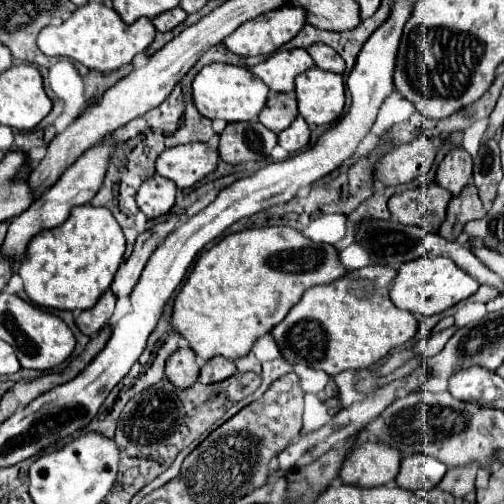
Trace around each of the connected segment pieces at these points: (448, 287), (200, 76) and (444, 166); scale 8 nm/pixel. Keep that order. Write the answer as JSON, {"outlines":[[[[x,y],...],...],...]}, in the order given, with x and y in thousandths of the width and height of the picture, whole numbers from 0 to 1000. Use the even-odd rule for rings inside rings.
{"outlines":[[[[831,510],[792,530],[788,550],[776,565],[776,593],[796,613],[851,629],[863,621],[879,621],[903,601],[935,589],[946,573],[950,562],[891,510]]],[[[446,125],[411,129],[391,145],[383,161],[387,212],[411,236],[442,236],[450,244],[502,240],[514,232],[518,216],[526,212],[530,192],[534,192],[534,173],[510,149],[494,145],[490,133],[474,129],[446,129]]],[[[899,292],[867,331],[867,363],[895,383],[911,383],[938,359],[935,335],[935,308],[919,292]]]]}

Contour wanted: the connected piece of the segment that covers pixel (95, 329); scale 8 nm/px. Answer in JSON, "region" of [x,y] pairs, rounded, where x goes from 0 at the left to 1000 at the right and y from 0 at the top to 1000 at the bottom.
{"region":[[[212,577],[208,585],[200,585],[200,593],[188,601],[188,609],[153,621],[149,645],[157,649],[157,657],[165,665],[188,669],[196,661],[196,653],[204,653],[216,641],[220,625],[224,625],[224,609],[228,609],[228,589],[220,585],[220,577]]]}

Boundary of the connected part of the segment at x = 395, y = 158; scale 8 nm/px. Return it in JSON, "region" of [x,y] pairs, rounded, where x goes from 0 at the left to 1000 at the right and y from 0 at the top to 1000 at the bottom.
{"region":[[[827,272],[815,284],[788,288],[776,304],[748,319],[748,359],[756,359],[760,367],[819,359],[827,347],[851,339],[867,292],[871,276],[851,272]]]}

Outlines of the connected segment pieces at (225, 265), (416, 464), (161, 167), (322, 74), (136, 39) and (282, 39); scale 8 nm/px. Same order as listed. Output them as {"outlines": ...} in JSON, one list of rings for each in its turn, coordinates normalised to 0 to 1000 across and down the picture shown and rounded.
{"outlines":[[[[518,450],[518,454],[482,454],[478,462],[462,462],[442,470],[431,486],[407,498],[367,565],[347,589],[343,605],[343,649],[363,669],[371,669],[379,692],[403,712],[419,712],[423,704],[442,704],[450,712],[474,712],[490,704],[510,673],[530,665],[546,645],[562,637],[573,613],[593,597],[605,573],[621,565],[645,565],[653,558],[669,558],[692,542],[688,530],[673,518],[673,498],[649,482],[625,482],[609,474],[601,462],[565,450]]],[[[808,903],[796,915],[796,931],[788,942],[788,962],[812,974],[847,974],[859,970],[875,946],[883,942],[887,927],[851,903]]],[[[371,284],[323,300],[312,312],[312,343],[339,355],[351,375],[375,375],[427,339],[435,308],[415,300],[411,284]]],[[[609,137],[585,161],[593,228],[613,248],[657,248],[681,228],[685,165],[669,145]]],[[[173,6],[165,14],[153,14],[153,22],[117,54],[97,50],[81,58],[73,89],[89,109],[141,113],[177,137],[220,145],[240,129],[260,125],[264,109],[288,101],[304,85],[308,65],[312,58],[300,46],[300,38],[272,38],[264,50],[248,50],[220,14],[196,6]]],[[[558,14],[546,22],[518,26],[514,34],[482,46],[454,73],[442,77],[466,109],[514,113],[538,109],[558,89],[577,81],[605,50],[605,18]]]]}

